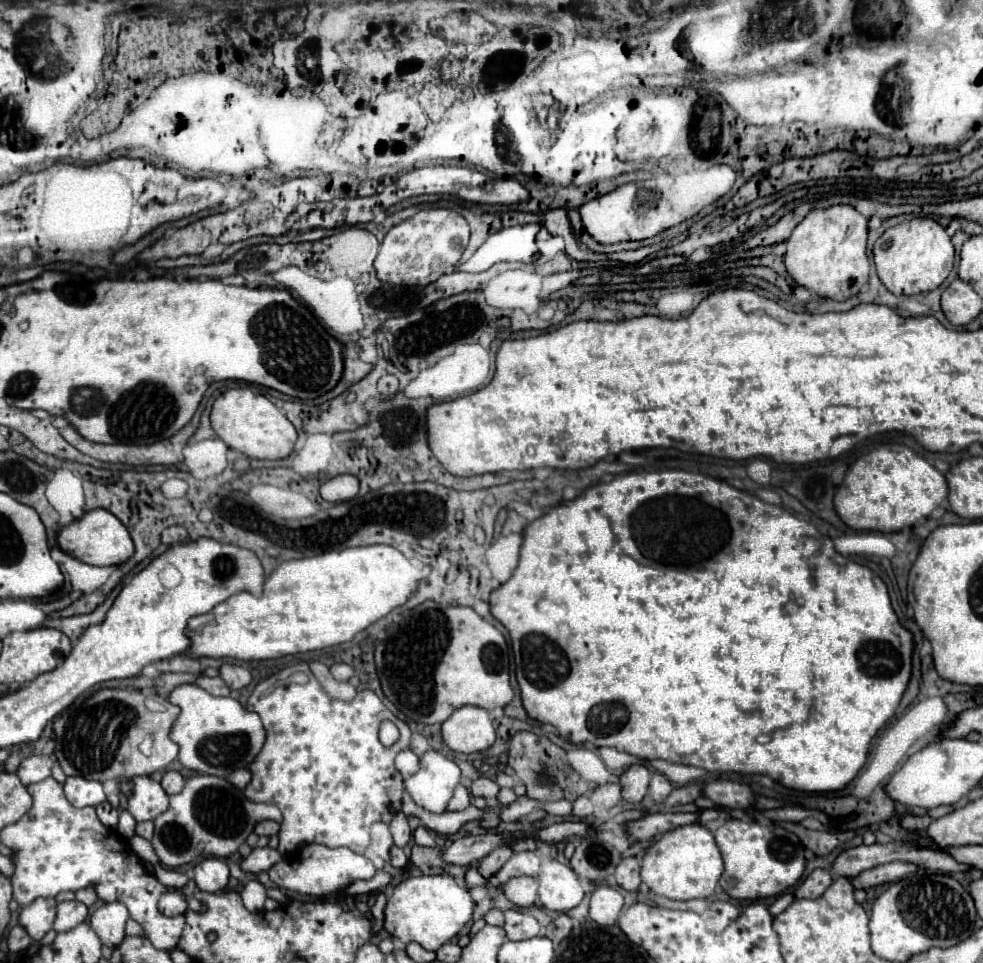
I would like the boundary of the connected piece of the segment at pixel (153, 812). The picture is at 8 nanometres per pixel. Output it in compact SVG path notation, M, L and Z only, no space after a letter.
M136 776L132 782L134 788L132 796L128 798L128 812L136 818L136 822L154 820L168 810L168 794L158 782L148 776Z

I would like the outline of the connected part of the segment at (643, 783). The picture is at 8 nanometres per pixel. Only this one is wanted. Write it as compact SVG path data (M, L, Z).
M636 764L624 770L620 776L620 786L622 786L622 798L630 804L638 804L648 790L650 784L650 772L646 766Z

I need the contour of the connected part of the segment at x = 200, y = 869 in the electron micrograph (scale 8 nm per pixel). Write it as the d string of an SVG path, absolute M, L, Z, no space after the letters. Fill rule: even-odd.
M204 858L194 868L194 882L204 892L220 892L226 888L230 878L228 866L220 858Z

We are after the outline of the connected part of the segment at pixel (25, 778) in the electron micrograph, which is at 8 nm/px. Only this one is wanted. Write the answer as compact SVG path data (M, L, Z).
M30 756L26 758L20 768L18 768L18 778L22 780L24 786L28 784L34 784L34 782L40 782L44 778L50 776L52 772L52 758L48 756Z

